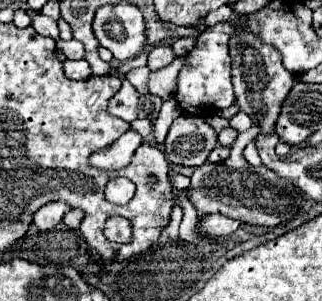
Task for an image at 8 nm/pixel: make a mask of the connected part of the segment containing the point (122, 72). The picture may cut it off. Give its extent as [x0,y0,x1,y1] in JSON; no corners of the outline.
[118,52,148,79]

